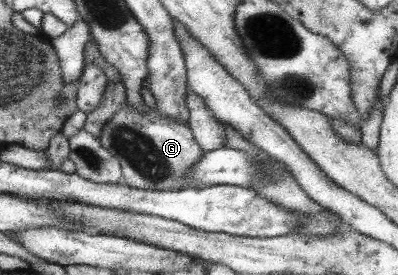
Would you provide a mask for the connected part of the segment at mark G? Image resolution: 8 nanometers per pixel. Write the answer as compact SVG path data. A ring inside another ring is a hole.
M124 103L100 129L100 143L118 160L123 169L121 182L149 191L173 191L187 187L186 173L205 153L188 126L162 115L141 114Z

